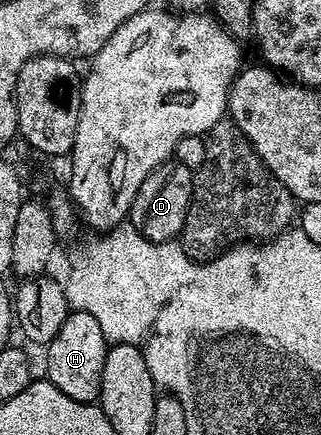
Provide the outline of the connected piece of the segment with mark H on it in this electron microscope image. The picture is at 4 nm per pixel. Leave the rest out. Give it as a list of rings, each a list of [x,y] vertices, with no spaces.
[[[70,312],[68,319],[59,327],[59,335],[51,339],[51,343],[44,350],[44,376],[63,395],[76,401],[96,402],[101,396],[101,380],[103,379],[103,363],[109,350],[109,345],[103,335],[103,327],[92,315]]]

